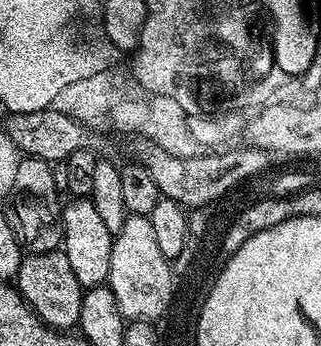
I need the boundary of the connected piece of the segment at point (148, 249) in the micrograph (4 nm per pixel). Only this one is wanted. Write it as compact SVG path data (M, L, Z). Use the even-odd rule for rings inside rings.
M132 214L125 220L125 224L121 224L111 240L106 285L110 286L113 296L117 296L117 308L121 308L124 319L148 318L163 310L170 293L168 279L172 276L167 260L165 256L161 256L161 247L153 233L153 224L149 224L147 216Z

